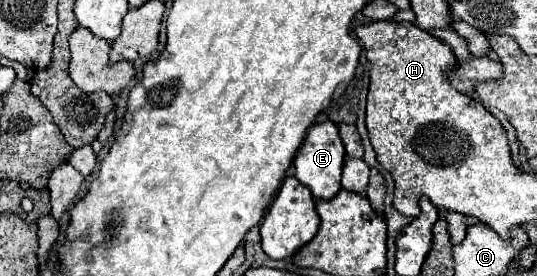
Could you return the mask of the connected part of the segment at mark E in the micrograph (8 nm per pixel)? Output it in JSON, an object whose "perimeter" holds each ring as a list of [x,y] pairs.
{"perimeter":[[[327,120],[323,124],[315,124],[309,134],[305,136],[303,146],[299,148],[293,164],[295,164],[295,176],[301,184],[305,184],[317,200],[331,200],[341,190],[341,170],[345,162],[345,148],[339,138],[337,126]]]}

